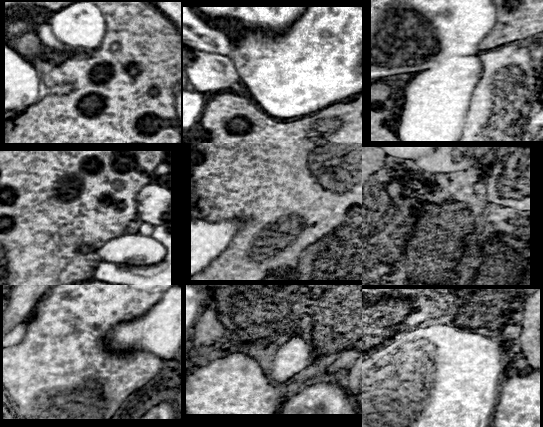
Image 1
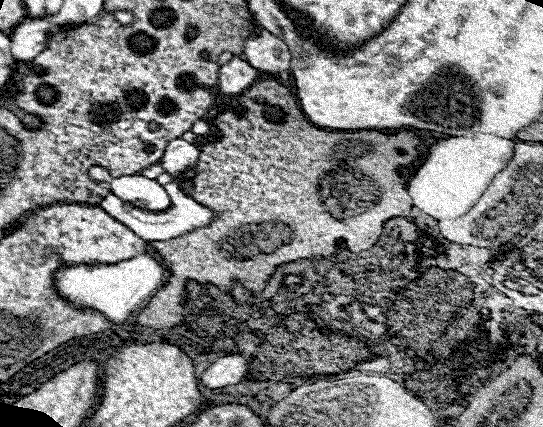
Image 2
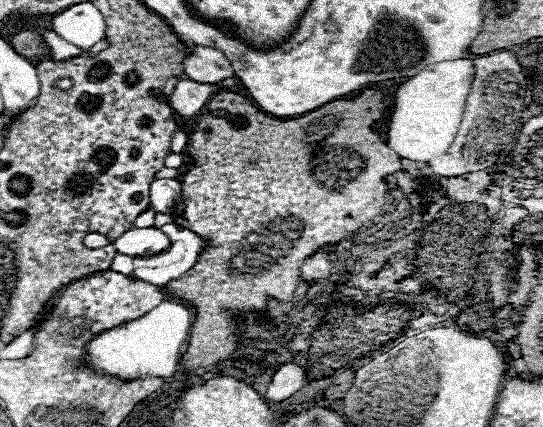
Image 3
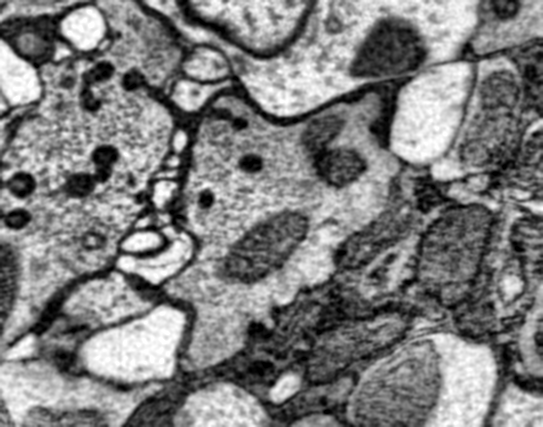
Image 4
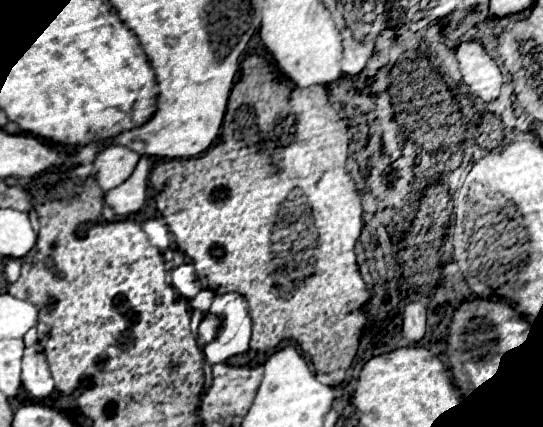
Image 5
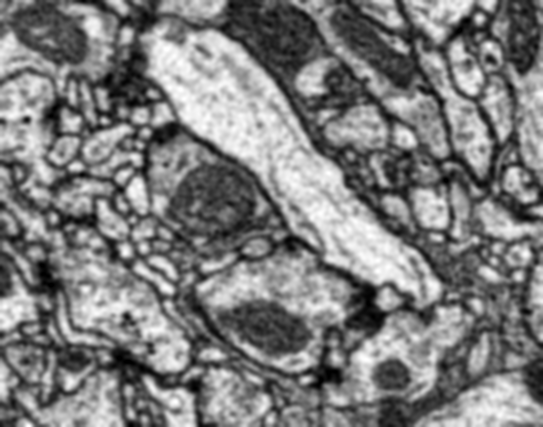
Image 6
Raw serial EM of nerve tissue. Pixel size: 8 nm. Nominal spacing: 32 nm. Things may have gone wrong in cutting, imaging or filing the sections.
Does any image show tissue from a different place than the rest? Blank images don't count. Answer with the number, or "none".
6

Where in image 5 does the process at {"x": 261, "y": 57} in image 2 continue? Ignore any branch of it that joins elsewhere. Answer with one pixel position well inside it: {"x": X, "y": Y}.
{"x": 114, "y": 164}

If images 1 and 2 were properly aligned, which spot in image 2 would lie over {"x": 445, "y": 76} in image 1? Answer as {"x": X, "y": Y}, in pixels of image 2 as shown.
{"x": 475, "y": 149}

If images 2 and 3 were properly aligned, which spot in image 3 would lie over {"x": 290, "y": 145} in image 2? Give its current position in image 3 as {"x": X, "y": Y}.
{"x": 263, "y": 143}

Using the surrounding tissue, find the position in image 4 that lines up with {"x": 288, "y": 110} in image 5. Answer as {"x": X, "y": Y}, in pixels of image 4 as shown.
{"x": 360, "y": 158}

